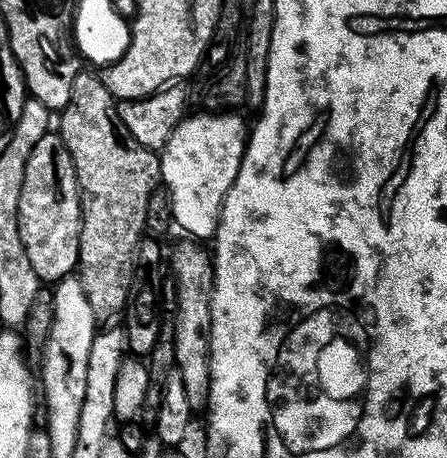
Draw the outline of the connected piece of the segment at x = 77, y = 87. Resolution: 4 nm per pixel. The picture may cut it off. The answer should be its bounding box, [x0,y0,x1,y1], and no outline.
[56,70,160,322]

